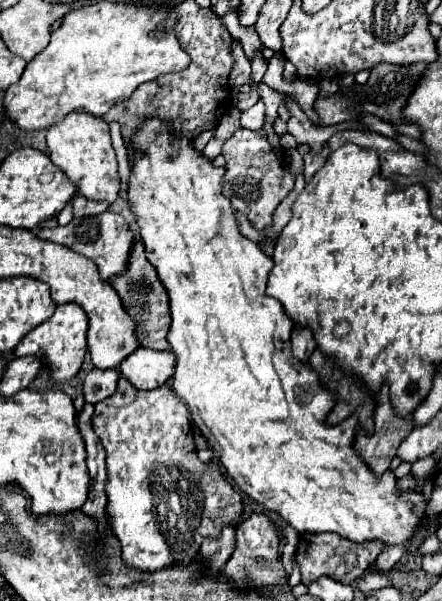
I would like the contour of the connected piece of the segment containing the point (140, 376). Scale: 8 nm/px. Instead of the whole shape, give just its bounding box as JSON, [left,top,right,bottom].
[119,348,175,390]

